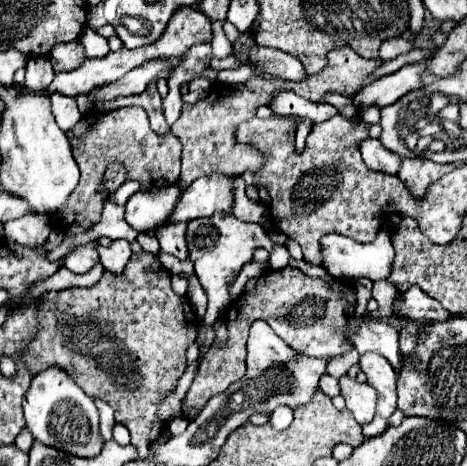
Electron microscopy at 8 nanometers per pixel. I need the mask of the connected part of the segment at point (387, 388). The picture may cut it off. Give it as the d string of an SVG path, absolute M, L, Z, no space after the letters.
M366 352L360 356L360 369L368 377L368 383L378 391L378 407L372 423L362 427L362 435L374 437L382 435L388 427L388 419L396 409L396 373L392 365L375 352Z

